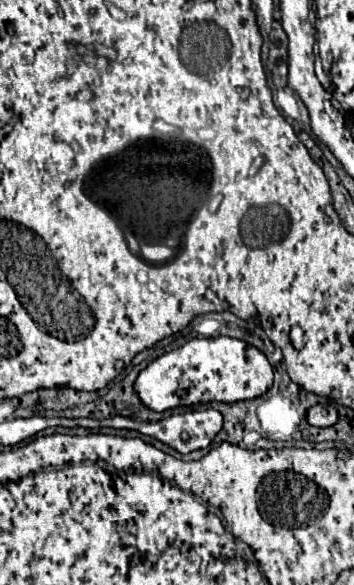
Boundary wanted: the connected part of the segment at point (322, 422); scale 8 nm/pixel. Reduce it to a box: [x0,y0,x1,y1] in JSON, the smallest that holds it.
[306,404,338,428]

